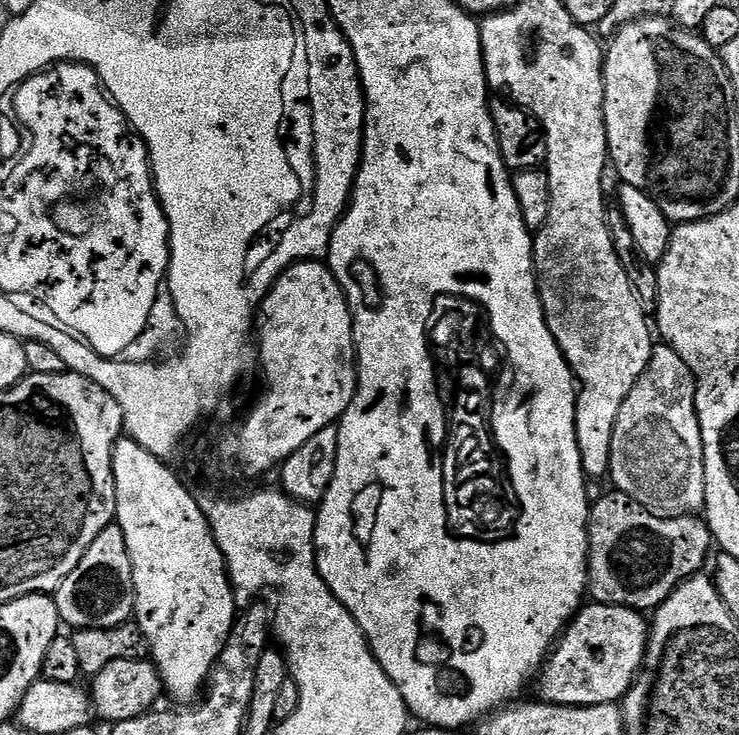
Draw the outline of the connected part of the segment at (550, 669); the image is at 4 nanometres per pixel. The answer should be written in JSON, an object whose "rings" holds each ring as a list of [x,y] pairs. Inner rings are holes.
{"rings":[[[585,603],[548,653],[534,684],[534,689],[540,695],[537,697],[545,704],[579,708],[623,701],[624,695],[645,667],[644,656],[649,655],[650,624],[644,619],[634,608]]]}

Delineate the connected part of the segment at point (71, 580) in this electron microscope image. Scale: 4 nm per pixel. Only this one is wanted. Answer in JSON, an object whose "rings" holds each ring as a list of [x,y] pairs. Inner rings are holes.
{"rings":[[[113,522],[90,542],[82,562],[70,570],[70,574],[54,593],[58,614],[69,629],[113,628],[119,624],[129,623],[136,610],[134,594],[134,574],[130,554],[126,550],[126,534],[122,534],[120,525]]]}

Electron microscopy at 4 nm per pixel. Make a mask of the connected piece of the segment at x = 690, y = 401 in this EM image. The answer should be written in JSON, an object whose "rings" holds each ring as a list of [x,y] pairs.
{"rings":[[[668,344],[653,347],[646,370],[618,410],[608,476],[616,483],[615,491],[625,492],[658,518],[678,518],[703,509],[706,466],[696,413],[696,375]]]}

